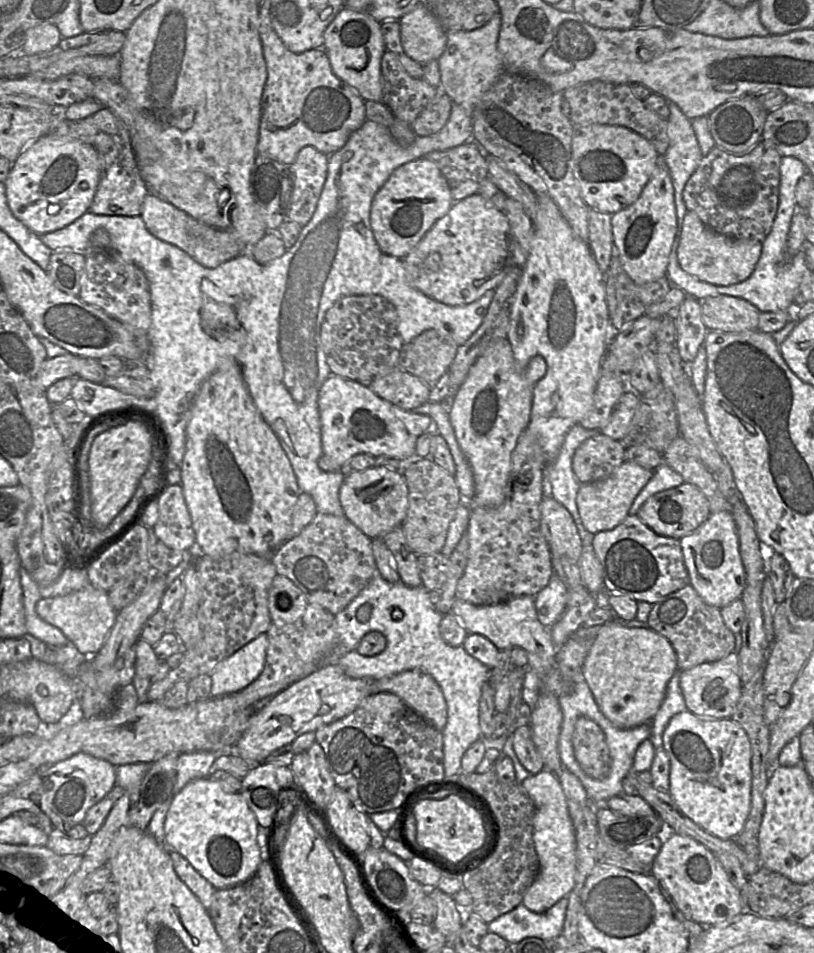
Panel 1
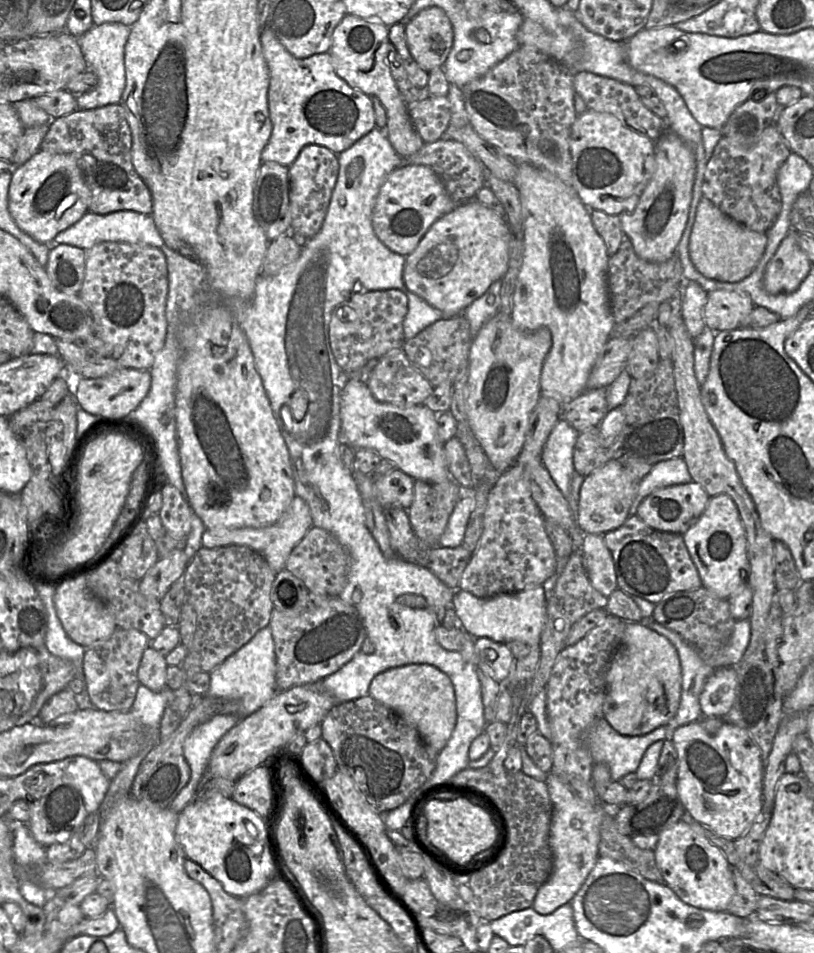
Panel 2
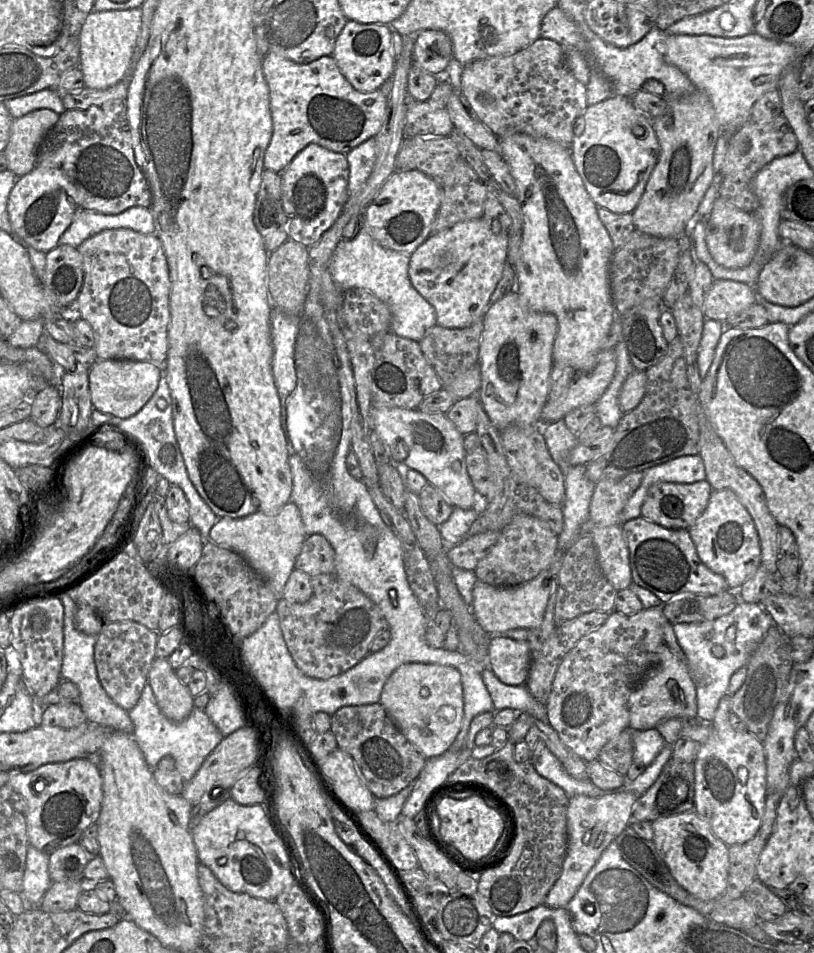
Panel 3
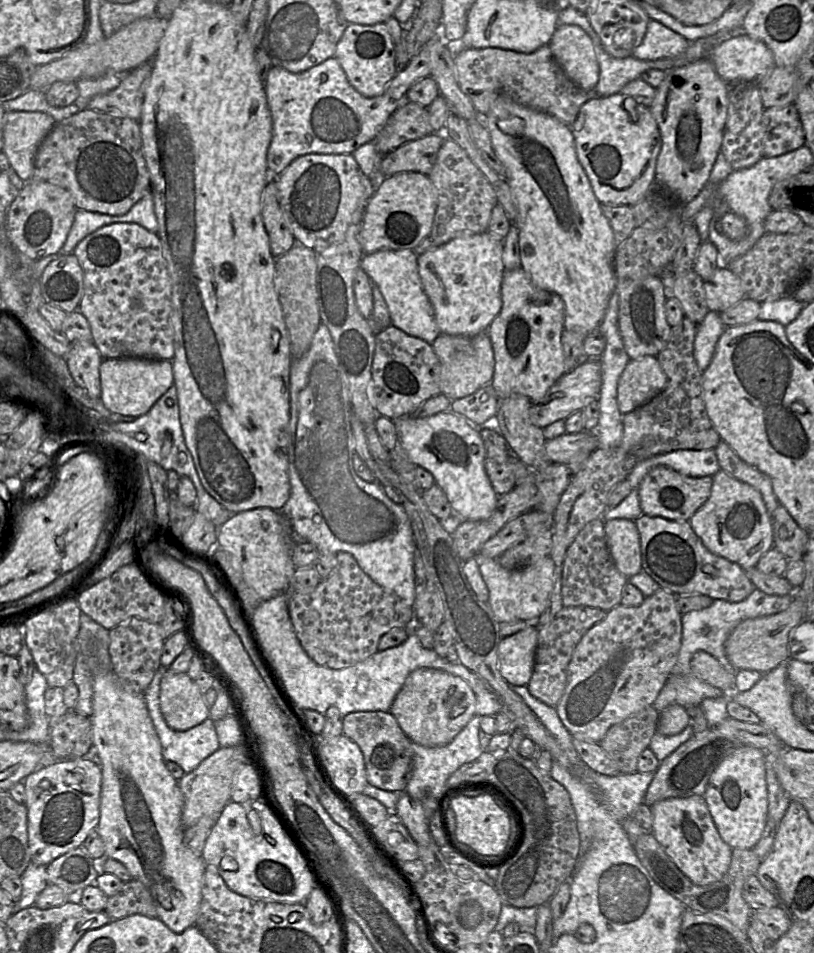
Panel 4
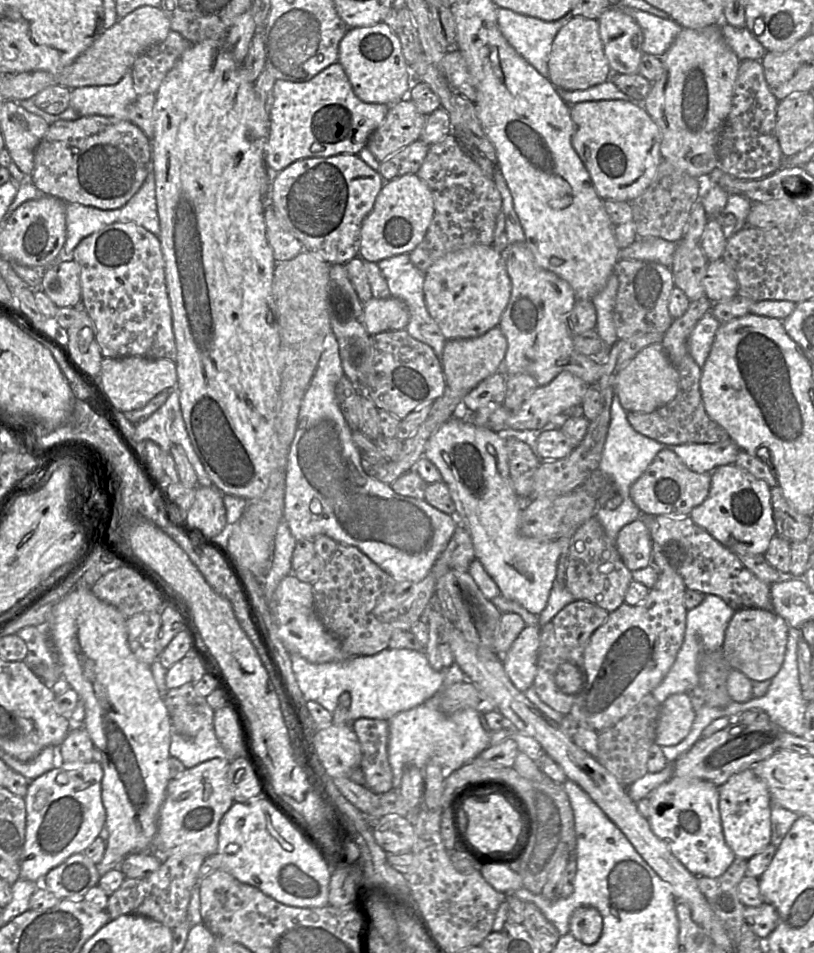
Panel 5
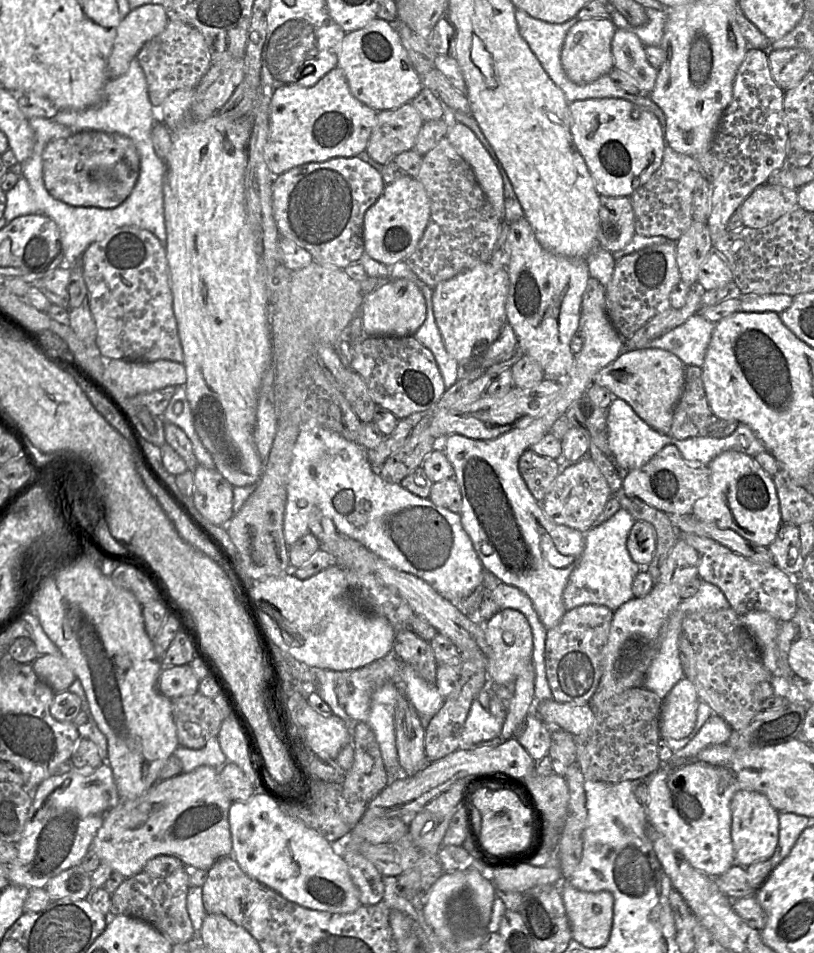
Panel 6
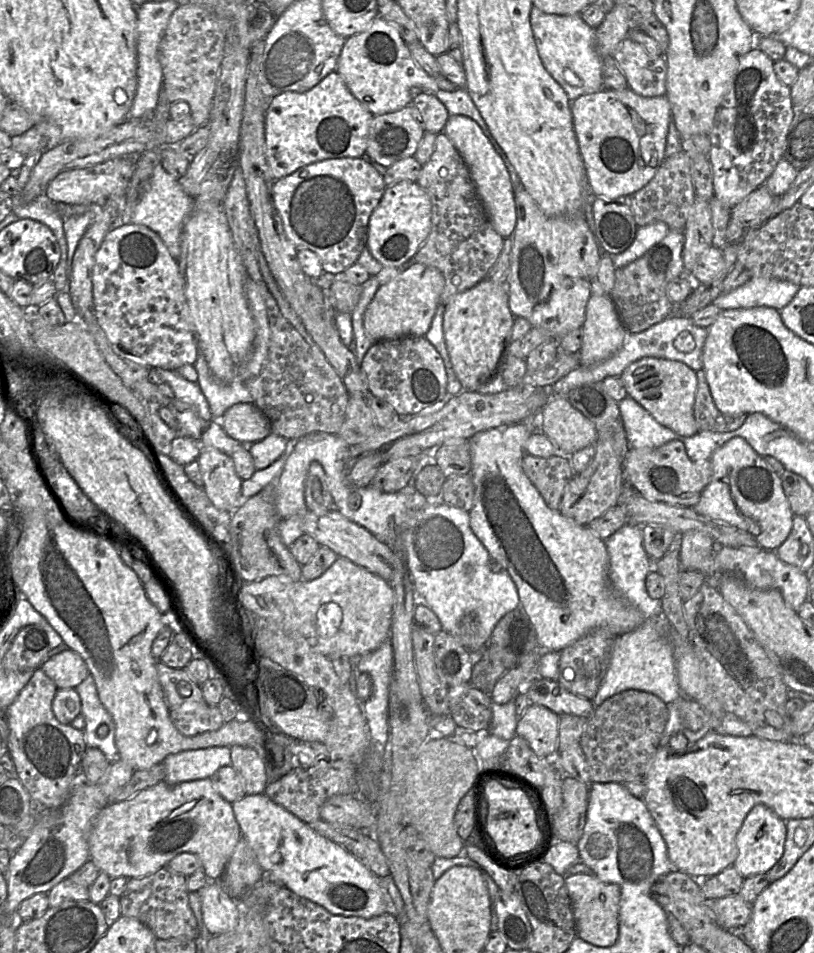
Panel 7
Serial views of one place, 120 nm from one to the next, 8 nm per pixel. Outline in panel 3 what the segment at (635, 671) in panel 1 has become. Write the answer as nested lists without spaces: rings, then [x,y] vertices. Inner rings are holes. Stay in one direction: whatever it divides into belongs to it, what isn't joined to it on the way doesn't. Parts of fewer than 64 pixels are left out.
[[[666,645],[661,647],[661,662],[656,665],[654,672],[645,678],[631,693],[628,700],[629,728],[645,731],[655,728],[661,721],[670,718],[693,719],[697,717],[696,685],[690,676],[686,662],[678,660]]]

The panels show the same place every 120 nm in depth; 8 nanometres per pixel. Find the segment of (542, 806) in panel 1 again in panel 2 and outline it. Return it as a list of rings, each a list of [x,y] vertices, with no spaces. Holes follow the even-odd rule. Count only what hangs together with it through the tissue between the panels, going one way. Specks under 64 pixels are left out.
[[[552,771],[548,773],[545,783],[553,806],[549,835],[549,843],[553,853],[553,870],[548,880],[539,888],[532,904],[532,908],[541,915],[551,914],[562,905],[572,901],[599,858],[600,826],[604,817],[608,814],[615,817],[622,807],[605,803],[599,799],[597,799],[596,804],[584,802],[574,796],[569,788]]]

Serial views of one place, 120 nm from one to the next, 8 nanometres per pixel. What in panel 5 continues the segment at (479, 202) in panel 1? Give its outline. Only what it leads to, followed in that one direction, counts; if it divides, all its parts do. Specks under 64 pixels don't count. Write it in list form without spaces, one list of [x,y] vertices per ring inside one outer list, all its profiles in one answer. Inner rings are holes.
[[[473,245],[456,252],[449,253],[439,258],[429,269],[425,272],[424,281],[424,298],[427,310],[433,320],[437,323],[441,329],[446,340],[450,339],[470,339],[484,335],[489,330],[499,325],[500,319],[506,306],[509,302],[510,294],[512,290],[511,280],[507,272],[504,253],[500,253],[494,249],[492,245]]]

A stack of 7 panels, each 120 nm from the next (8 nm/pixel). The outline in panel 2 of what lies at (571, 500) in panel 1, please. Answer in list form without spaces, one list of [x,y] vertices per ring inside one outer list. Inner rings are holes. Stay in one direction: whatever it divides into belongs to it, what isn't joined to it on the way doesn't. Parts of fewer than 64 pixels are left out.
[[[560,418],[542,451],[542,462],[566,500],[576,473],[573,457],[579,434],[567,421]]]

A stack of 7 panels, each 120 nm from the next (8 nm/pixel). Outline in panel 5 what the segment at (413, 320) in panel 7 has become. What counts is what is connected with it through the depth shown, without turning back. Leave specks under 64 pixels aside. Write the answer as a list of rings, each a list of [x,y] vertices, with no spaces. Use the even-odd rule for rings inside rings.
[[[392,296],[384,299],[372,297],[363,304],[363,323],[371,336],[386,331],[403,330],[408,321],[406,304]]]

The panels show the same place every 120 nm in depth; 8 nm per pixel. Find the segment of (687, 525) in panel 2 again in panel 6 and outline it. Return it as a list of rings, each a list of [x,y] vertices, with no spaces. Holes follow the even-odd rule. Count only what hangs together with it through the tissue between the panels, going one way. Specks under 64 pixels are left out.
[[[666,445],[645,465],[626,473],[623,489],[627,496],[638,498],[667,515],[684,515],[692,513],[694,503],[707,494],[710,475],[709,465],[687,463],[676,446]]]

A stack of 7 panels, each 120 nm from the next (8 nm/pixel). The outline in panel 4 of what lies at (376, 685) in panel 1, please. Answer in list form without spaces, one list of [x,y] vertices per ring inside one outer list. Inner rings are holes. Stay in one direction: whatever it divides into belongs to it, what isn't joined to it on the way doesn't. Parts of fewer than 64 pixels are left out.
[[[419,668],[407,677],[390,713],[406,736],[416,744],[438,747],[451,742],[475,716],[476,696],[462,678],[433,668]]]

